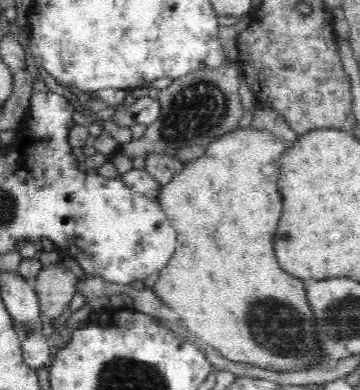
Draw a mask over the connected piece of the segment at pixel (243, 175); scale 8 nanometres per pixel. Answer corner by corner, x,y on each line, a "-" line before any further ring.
249,127
245,130
236,130
215,139
211,145
206,146
205,153
199,159
187,162
185,167
169,181
162,185
157,201
161,204
170,224
175,228
176,250
167,262
167,265
159,271
159,278
151,289
159,296
159,299
177,312
184,329
196,335
199,341
211,345
224,359
235,363
246,363
255,367
273,372
297,372
313,368
322,359
322,350
318,347
318,336
315,327
313,310
307,302
306,282
299,278
287,275
275,257
273,239
275,229
281,217
281,195
278,190
279,162
283,152
289,148
289,144
280,137
275,138
273,134
265,130
253,130

